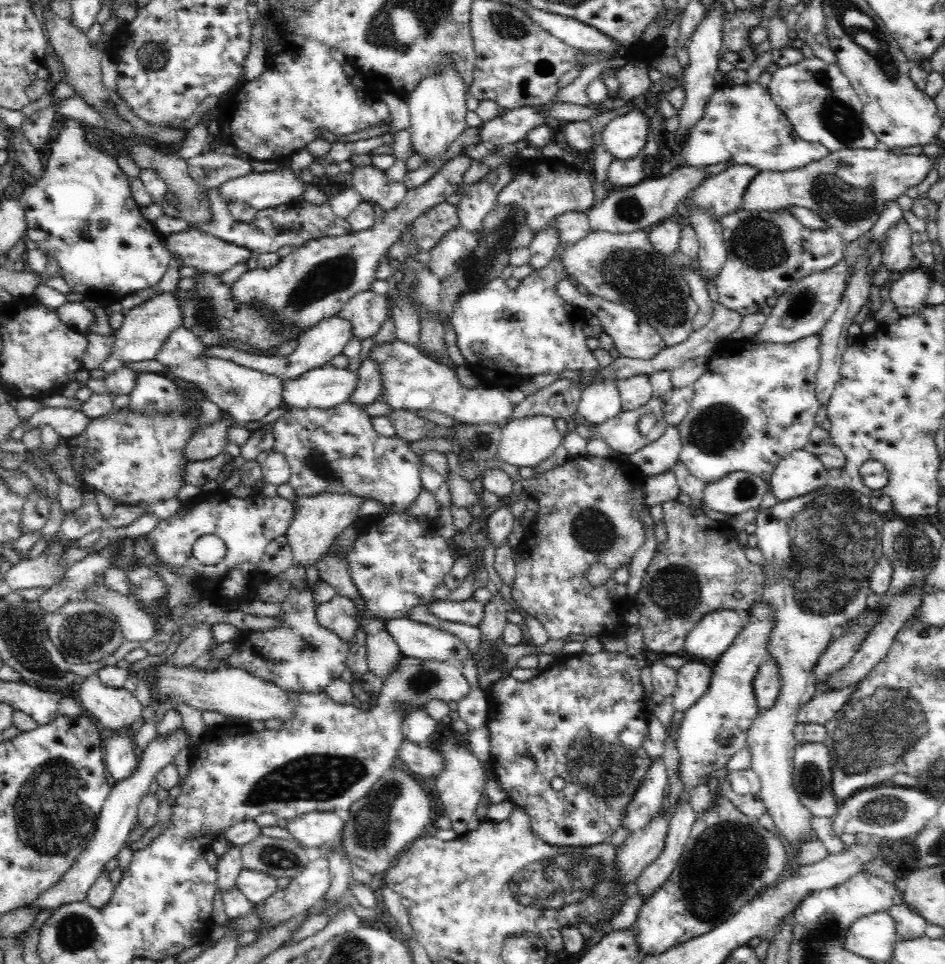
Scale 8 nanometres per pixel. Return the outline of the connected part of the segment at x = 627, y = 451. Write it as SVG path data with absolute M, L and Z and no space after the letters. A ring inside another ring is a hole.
M652 396L649 402L641 408L621 411L615 417L599 424L597 434L609 442L612 450L618 450L618 452L623 452L624 456L630 456L636 450L640 450L642 446L654 442L666 430L668 423L665 414L668 400L670 397L657 398ZM648 413L654 414L656 422L647 434L642 435L638 429L638 420Z

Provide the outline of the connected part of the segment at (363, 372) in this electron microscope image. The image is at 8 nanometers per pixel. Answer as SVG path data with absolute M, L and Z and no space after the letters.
M364 360L357 371L357 386L351 393L350 403L364 407L373 404L381 394L382 380L379 366L371 360Z

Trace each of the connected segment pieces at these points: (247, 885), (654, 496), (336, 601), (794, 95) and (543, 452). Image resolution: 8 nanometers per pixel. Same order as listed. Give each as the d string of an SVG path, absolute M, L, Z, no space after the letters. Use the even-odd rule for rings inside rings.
M244 868L236 878L235 886L253 905L258 905L277 892L278 880L276 876Z
M676 466L663 474L646 477L643 481L643 495L646 496L646 507L674 500L680 491L678 477L676 477Z
M335 595L330 601L316 608L320 626L335 632L342 640L353 640L358 625L355 604L348 597Z
M816 56L778 67L768 86L771 99L787 116L802 140L820 143L833 153L840 149L874 149L877 137L864 122L862 103L839 65L828 65Z
M538 414L510 420L501 429L497 456L518 468L532 467L550 457L561 444L554 419Z

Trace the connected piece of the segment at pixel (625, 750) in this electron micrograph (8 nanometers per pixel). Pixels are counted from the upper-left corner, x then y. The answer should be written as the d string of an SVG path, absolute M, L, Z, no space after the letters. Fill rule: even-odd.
M606 650L588 654L586 651L574 655L563 655L555 658L552 664L545 670L539 671L534 678L520 682L512 676L500 677L492 684L487 691L489 702L489 721L487 727L490 731L491 760L494 762L496 780L502 790L508 793L508 800L518 808L525 810L531 818L531 833L534 833L539 840L545 844L554 845L555 848L590 848L606 843L621 828L623 813L626 806L630 804L634 790L641 784L642 776L646 775L646 770L650 767L650 756L646 755L646 750L642 749L642 740L648 736L649 710L646 707L645 688L640 680L640 672L646 666L644 658L632 658L626 652L614 653ZM621 730L630 730L630 742L621 742L618 734ZM553 776L562 776L566 782L564 788L554 791L550 787L550 780Z

